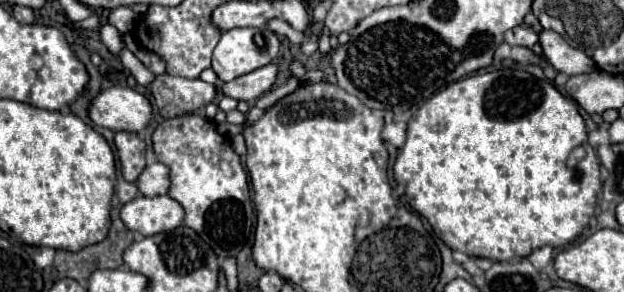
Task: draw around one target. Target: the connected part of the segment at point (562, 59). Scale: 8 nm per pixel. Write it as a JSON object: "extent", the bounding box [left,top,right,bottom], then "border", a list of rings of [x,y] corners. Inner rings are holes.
{"extent":[539,30,595,76],"border":[[[543,30],[539,34],[539,42],[543,46],[543,56],[545,60],[557,70],[567,76],[579,76],[595,70],[595,64],[585,52],[571,48],[559,34],[551,30]]]}

